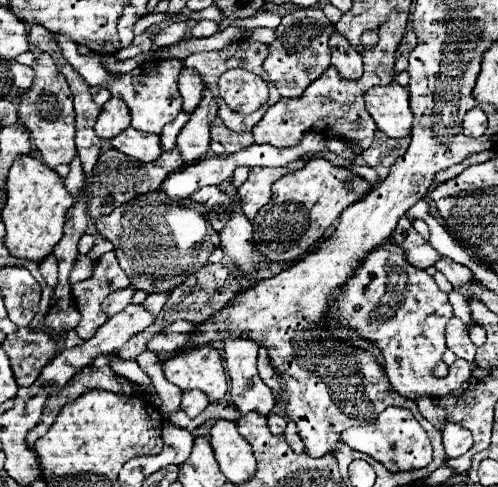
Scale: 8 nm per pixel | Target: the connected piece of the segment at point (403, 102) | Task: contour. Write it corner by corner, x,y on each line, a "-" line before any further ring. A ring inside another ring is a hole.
392,82
388,86
374,86
364,94
366,108
376,126
392,138
404,138
412,130
412,112
408,108
408,88

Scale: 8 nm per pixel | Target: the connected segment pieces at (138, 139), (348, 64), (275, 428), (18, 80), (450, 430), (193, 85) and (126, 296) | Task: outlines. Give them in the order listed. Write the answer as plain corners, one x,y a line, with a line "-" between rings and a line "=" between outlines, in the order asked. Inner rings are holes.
126,128
118,136
114,136
112,146
140,162
152,162
162,154
158,134
140,134
134,128
=
334,34
330,38
330,50
332,50
332,66
340,72
344,80
360,80
362,76
362,56
350,46
348,40
344,40
340,34
=
268,414
268,426
270,426
270,432
280,436
284,434
284,428
286,428
286,418
284,416
276,416
276,414
=
14,62
14,64
12,64
12,76
14,76
14,84
16,84
18,88
27,90
32,85
35,73
31,67
=
444,422
442,442
444,442
444,448
446,448
446,456
456,458
456,456
462,456
470,450
472,434
468,430
464,430
462,426
456,426
452,422
=
184,68
184,70
180,72
178,86
180,86
180,94
182,94
182,98
184,98
182,110
184,110
186,114
192,114
192,112
198,108
198,104
202,102
204,84
202,84
200,74
196,74
196,70
192,70
192,68
=
128,286
128,288
124,288
124,290
116,290
116,292
112,292
112,294
110,294
108,298
104,298
104,302
102,302
104,314
114,316
114,314
122,312
122,310
130,304
132,294
134,294
134,288
132,288
132,286

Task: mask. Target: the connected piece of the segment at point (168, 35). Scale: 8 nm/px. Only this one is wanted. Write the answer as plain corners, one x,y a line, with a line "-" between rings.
176,22
176,24
168,26
166,30
162,30
160,34
154,36
154,48
174,44
174,42
182,40
186,34
188,34
188,22

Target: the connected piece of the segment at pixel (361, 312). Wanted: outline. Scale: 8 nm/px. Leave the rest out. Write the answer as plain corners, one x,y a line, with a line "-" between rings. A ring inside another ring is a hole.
386,242
368,254
332,306
334,312
330,312
330,320
340,320
382,350
384,370
398,394
412,400
418,396
450,394
470,378
464,370
456,380
454,376
434,376
434,368
442,362
446,350
444,328
452,316
452,306
448,296
438,290
434,278
410,266
398,246

